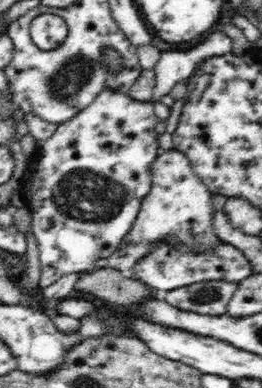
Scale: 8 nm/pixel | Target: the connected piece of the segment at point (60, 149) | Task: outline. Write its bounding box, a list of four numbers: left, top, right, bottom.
[18,88,161,288]

